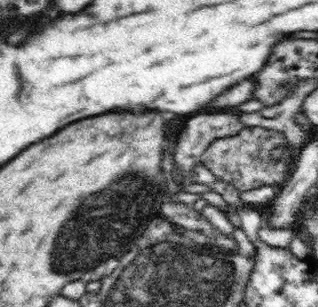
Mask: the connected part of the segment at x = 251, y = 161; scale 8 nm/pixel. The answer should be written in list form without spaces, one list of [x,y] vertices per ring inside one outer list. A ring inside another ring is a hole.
[[[243,127],[235,135],[213,140],[203,152],[201,163],[213,176],[234,185],[239,192],[248,192],[258,186],[272,186],[281,190],[291,178],[294,164],[284,133],[262,127]],[[274,148],[283,148],[283,153],[277,161],[270,157],[270,152]]]

